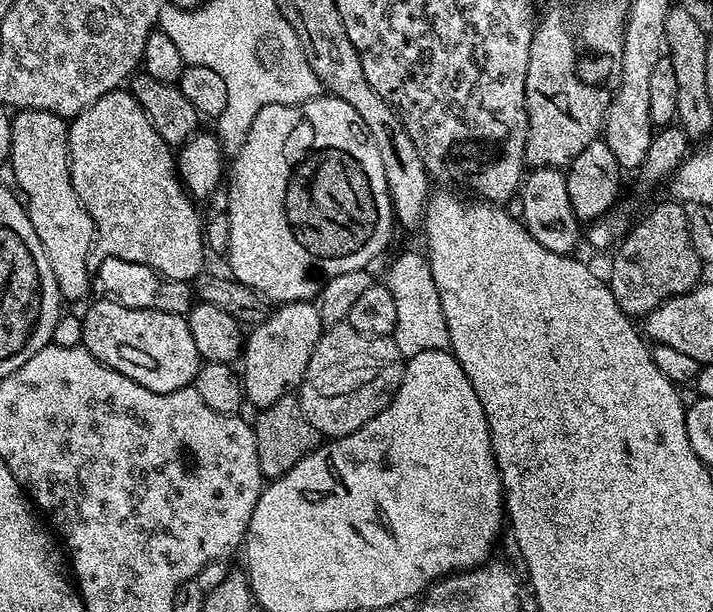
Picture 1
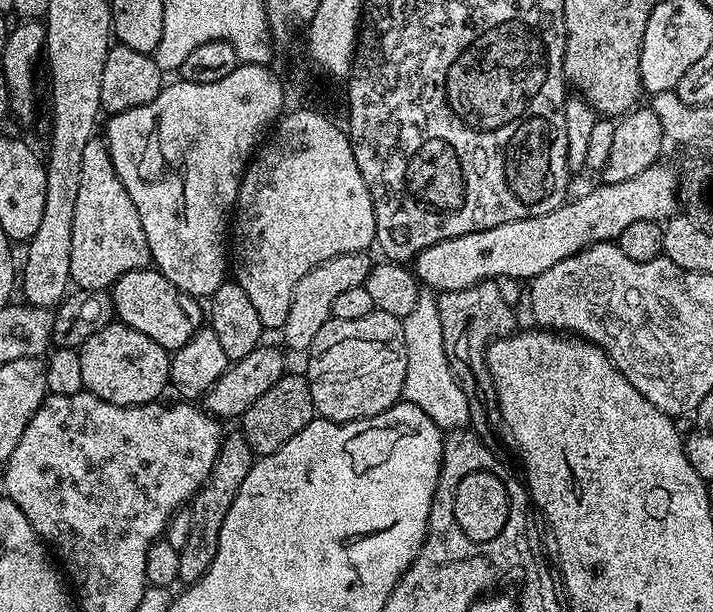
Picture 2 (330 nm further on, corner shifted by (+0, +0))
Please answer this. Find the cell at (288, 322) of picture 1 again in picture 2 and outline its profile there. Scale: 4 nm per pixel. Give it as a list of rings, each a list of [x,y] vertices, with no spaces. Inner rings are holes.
[[[364,252],[338,254],[314,266],[314,270],[302,274],[298,286],[294,286],[294,298],[290,298],[290,314],[286,314],[286,322],[282,329],[284,340],[290,347],[307,350],[314,342],[314,334],[318,334],[325,322],[332,319],[332,307],[338,294],[363,285],[373,265],[373,261],[367,260],[366,257]]]

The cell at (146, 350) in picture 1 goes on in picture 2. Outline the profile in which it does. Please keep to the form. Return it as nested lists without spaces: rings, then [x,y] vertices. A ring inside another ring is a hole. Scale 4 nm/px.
[[[111,322],[102,330],[89,338],[85,344],[78,349],[82,358],[82,382],[85,389],[93,392],[98,398],[110,402],[114,406],[134,406],[135,404],[150,404],[161,399],[160,396],[169,387],[168,365],[170,363],[170,353],[154,338],[146,338],[138,330],[119,322]]]

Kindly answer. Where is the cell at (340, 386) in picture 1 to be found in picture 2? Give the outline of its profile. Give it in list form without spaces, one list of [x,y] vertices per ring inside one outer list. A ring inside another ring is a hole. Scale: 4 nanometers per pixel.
[[[371,312],[366,318],[354,318],[351,322],[330,319],[314,334],[314,342],[306,350],[310,386],[310,398],[316,407],[316,416],[345,424],[351,420],[365,420],[377,416],[397,403],[404,395],[408,347],[404,337],[404,321],[394,314]]]

